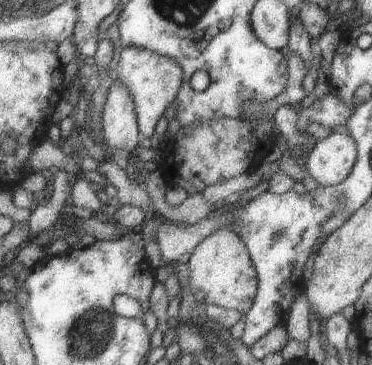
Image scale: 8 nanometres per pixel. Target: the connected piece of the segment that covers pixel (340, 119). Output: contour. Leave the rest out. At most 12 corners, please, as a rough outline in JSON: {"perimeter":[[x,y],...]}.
{"perimeter":[[328,93],[296,114],[301,128],[314,122],[346,125],[350,108]]}

